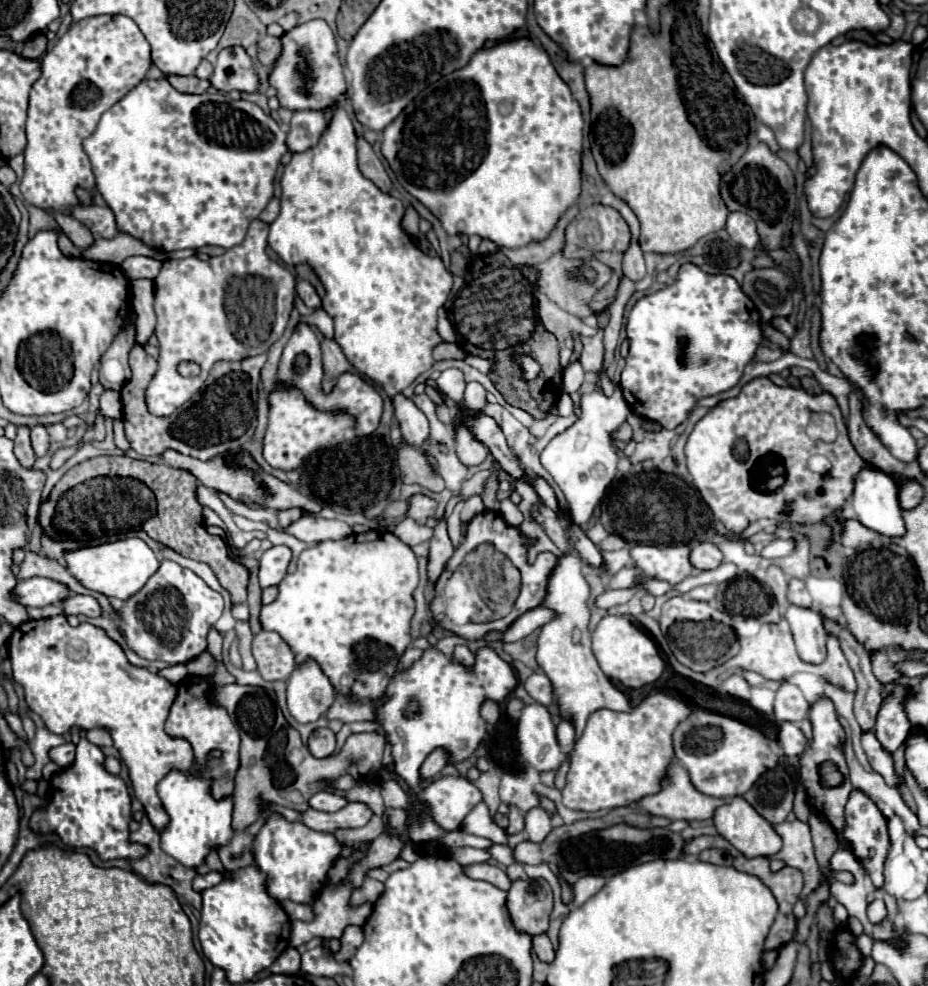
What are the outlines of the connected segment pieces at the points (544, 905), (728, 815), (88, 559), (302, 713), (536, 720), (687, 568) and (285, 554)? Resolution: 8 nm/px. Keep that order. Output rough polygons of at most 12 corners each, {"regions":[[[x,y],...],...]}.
{"regions":[[[517,879],[507,909],[519,931],[545,933],[553,893],[545,879]],[[743,797],[717,807],[717,833],[745,853],[781,849],[773,825]],[[137,537],[63,553],[71,575],[129,599],[157,571]],[[317,661],[287,679],[287,707],[299,723],[317,721],[335,689]],[[523,707],[517,723],[521,761],[539,773],[567,757],[549,711]],[[687,545],[631,547],[635,565],[671,585],[691,575]],[[271,547],[259,565],[261,587],[279,585],[291,561],[291,549]]]}

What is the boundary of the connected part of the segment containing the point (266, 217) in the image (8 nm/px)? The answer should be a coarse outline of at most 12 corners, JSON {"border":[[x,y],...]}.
{"border":[[273,197],[259,219],[271,223],[279,215],[279,199]]}

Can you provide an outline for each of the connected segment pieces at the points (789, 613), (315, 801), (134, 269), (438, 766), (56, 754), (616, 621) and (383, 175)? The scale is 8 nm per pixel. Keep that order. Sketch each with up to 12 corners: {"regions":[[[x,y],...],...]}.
{"regions":[[[789,605],[785,619],[799,657],[825,659],[827,631],[813,609]],[[333,791],[315,793],[309,805],[317,811],[335,813],[347,799]],[[135,257],[135,265],[121,265],[127,279],[155,279],[161,261]],[[443,749],[435,751],[421,765],[421,779],[435,777],[445,765]],[[65,743],[49,751],[51,761],[69,767],[75,757],[75,745]],[[607,615],[593,655],[609,679],[633,689],[665,667],[653,639]],[[365,139],[357,141],[359,171],[391,193],[385,167]]]}

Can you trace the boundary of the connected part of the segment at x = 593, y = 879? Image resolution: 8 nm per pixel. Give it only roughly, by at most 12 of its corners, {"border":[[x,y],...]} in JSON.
{"border":[[585,875],[573,885],[573,905],[583,905],[605,885],[601,875]]}

